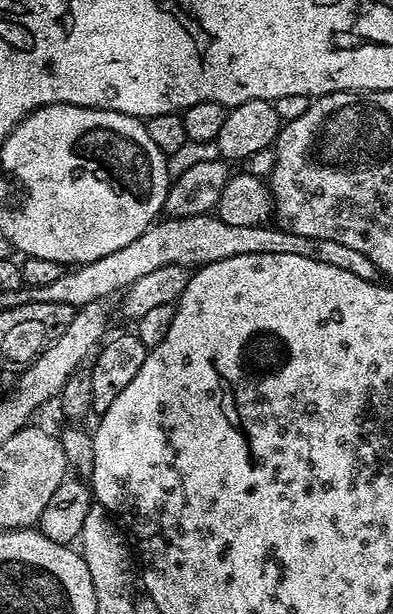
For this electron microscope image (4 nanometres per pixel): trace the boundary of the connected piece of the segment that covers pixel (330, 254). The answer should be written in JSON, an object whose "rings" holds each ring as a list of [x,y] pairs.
{"rings":[[[215,214],[191,216],[185,220],[164,218],[151,224],[141,236],[130,242],[130,246],[122,246],[122,250],[114,250],[114,254],[98,258],[98,262],[65,270],[62,278],[58,278],[58,282],[53,282],[51,286],[21,288],[18,300],[21,304],[65,304],[79,310],[90,302],[107,301],[108,296],[114,295],[115,292],[123,293],[134,282],[138,282],[138,278],[146,278],[146,274],[154,274],[154,270],[162,270],[162,266],[177,264],[186,270],[195,270],[210,262],[242,254],[299,254],[301,258],[314,258],[314,262],[326,262],[326,266],[346,270],[357,278],[377,279],[374,262],[370,262],[366,254],[354,250],[351,246],[342,246],[342,242],[330,242],[330,238],[306,238],[280,226],[272,227],[230,226],[230,222],[222,222]]]}

